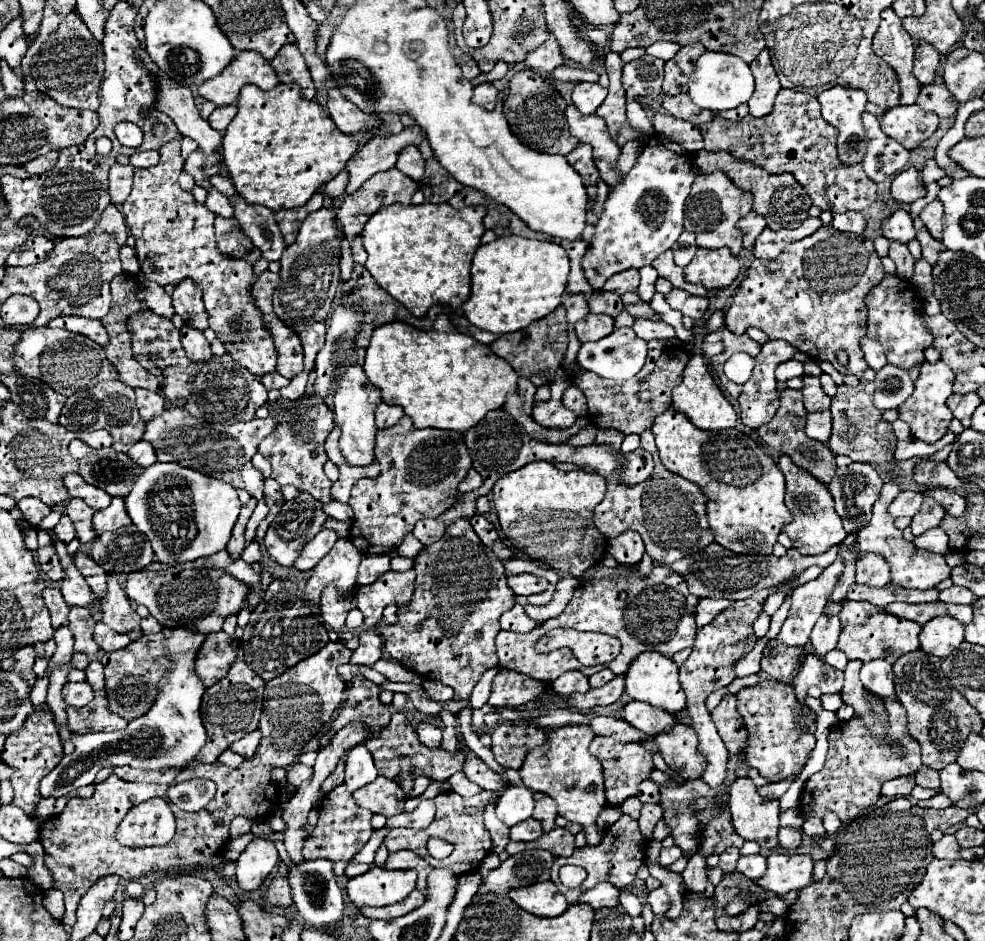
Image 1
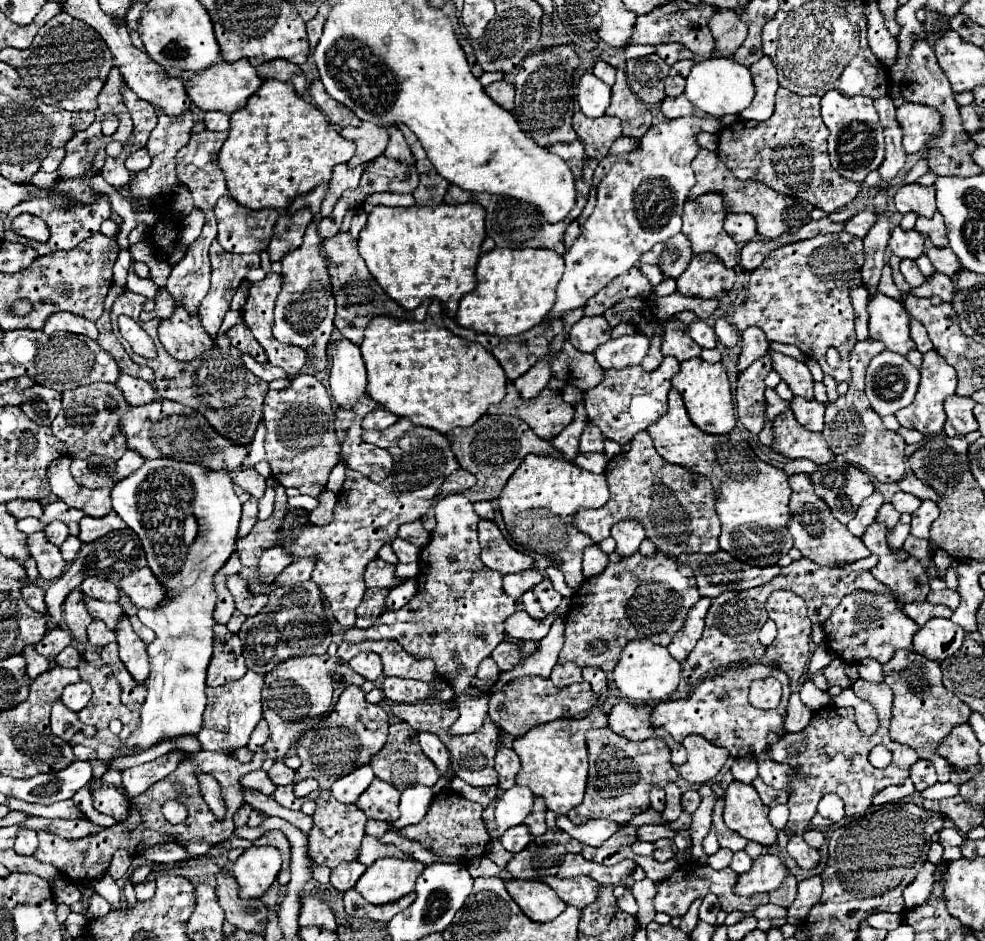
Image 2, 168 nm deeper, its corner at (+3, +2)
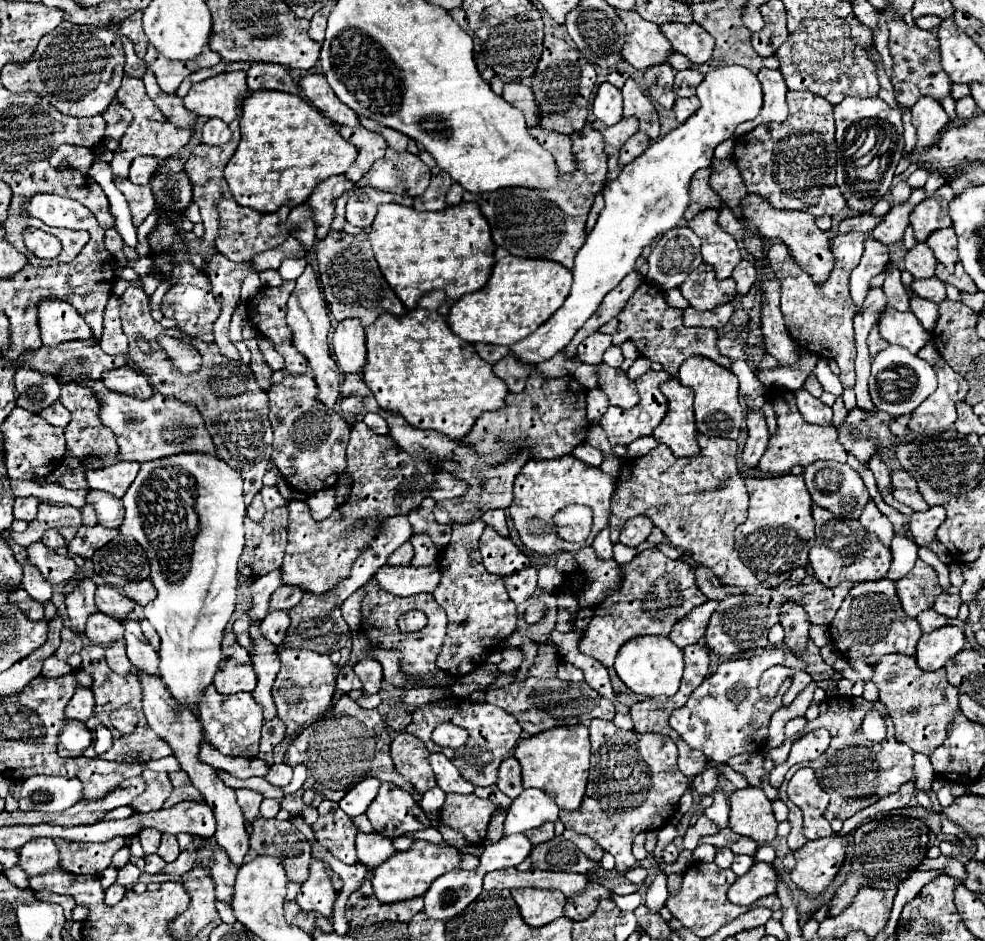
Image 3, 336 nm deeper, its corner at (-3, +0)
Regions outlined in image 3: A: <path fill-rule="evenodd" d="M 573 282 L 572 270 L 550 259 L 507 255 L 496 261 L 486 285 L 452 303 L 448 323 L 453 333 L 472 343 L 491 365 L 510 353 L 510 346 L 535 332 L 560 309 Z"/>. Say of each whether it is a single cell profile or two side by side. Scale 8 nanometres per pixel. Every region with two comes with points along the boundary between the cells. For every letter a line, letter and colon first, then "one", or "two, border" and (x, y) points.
A: two, border (473, 344), (475, 342), (485, 342), (509, 346)

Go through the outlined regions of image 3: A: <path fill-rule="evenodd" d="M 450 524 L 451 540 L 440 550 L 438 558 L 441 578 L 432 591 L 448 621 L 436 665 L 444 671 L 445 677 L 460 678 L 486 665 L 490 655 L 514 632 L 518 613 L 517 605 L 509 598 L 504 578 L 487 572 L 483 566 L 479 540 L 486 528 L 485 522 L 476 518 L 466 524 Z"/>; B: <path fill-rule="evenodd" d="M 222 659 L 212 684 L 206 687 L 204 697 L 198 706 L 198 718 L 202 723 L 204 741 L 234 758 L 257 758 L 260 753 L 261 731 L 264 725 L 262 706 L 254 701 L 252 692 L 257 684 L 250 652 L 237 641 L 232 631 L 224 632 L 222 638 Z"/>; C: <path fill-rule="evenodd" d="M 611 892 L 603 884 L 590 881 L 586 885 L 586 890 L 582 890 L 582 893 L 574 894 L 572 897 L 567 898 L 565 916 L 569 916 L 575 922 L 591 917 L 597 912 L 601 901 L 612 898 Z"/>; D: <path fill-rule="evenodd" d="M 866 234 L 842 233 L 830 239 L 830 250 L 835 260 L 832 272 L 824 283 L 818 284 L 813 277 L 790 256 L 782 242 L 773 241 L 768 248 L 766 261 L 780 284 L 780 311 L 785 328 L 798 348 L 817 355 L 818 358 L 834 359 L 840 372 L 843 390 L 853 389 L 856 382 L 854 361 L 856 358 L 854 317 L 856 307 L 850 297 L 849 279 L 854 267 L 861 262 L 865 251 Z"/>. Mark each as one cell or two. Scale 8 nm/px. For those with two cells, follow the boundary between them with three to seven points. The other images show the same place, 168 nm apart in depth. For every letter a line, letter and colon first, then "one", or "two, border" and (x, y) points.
A: one
B: two, border (212, 683), (219, 692), (225, 694), (240, 691), (251, 692)
C: one
D: one

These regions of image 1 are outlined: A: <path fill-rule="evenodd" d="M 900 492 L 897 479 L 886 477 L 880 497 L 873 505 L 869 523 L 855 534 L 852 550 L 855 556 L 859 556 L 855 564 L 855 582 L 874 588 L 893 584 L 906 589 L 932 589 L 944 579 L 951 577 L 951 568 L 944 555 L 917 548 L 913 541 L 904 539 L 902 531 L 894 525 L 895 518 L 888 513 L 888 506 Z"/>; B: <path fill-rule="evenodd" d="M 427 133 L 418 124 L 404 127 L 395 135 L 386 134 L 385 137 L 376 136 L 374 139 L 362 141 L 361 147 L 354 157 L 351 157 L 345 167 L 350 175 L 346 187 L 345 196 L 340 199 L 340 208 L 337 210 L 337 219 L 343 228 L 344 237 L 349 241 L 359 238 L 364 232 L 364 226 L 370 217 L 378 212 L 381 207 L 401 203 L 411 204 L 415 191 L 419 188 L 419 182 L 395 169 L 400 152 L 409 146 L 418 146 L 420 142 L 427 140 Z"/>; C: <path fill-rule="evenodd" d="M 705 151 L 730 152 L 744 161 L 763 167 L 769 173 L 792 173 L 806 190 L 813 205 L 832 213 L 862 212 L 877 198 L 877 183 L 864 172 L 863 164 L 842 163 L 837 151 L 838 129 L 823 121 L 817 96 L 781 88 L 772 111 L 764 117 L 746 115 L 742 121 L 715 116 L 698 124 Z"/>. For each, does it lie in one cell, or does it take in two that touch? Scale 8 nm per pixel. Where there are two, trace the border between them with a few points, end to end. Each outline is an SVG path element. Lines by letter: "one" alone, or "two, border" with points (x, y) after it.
A: two, border (859, 556), (871, 551), (877, 553), (888, 566), (891, 583)
B: two, border (394, 168), (376, 172), (351, 193), (345, 194)
C: one

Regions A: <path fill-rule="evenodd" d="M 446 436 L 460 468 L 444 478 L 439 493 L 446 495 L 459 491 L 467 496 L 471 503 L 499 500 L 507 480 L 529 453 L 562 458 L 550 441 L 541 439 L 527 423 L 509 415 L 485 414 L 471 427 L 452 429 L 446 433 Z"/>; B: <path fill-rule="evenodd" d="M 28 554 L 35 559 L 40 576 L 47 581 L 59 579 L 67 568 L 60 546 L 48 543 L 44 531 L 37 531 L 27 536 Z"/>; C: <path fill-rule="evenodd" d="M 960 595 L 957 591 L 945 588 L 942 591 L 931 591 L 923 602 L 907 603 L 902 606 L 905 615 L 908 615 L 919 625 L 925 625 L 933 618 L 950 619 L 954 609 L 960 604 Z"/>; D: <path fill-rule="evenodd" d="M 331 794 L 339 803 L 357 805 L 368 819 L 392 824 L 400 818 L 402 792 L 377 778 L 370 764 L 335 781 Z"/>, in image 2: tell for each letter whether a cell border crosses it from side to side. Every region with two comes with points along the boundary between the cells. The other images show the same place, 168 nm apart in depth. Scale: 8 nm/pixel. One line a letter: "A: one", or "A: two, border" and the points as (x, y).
A: two, border (460, 468), (470, 473), (475, 480), (472, 486), (460, 492)
B: one
C: two, border (925, 600), (933, 604), (943, 604), (952, 610)
D: two, border (375, 776), (358, 796), (354, 804)

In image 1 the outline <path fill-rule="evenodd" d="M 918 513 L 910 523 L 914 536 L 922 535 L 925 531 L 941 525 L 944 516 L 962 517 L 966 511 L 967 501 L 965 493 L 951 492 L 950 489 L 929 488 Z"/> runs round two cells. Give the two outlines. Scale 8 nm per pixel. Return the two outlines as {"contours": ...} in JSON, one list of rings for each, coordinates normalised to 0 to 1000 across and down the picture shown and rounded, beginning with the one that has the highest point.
{"contours":[[[[943,519],[939,521],[938,525],[944,526],[952,532],[960,541],[961,547],[965,549],[977,549],[981,543],[980,524],[965,523],[964,520]]],[[[939,525],[934,542],[928,549],[925,549],[926,554],[923,560],[928,570],[936,569],[939,564],[955,558],[960,546],[960,541],[952,532]]]]}

